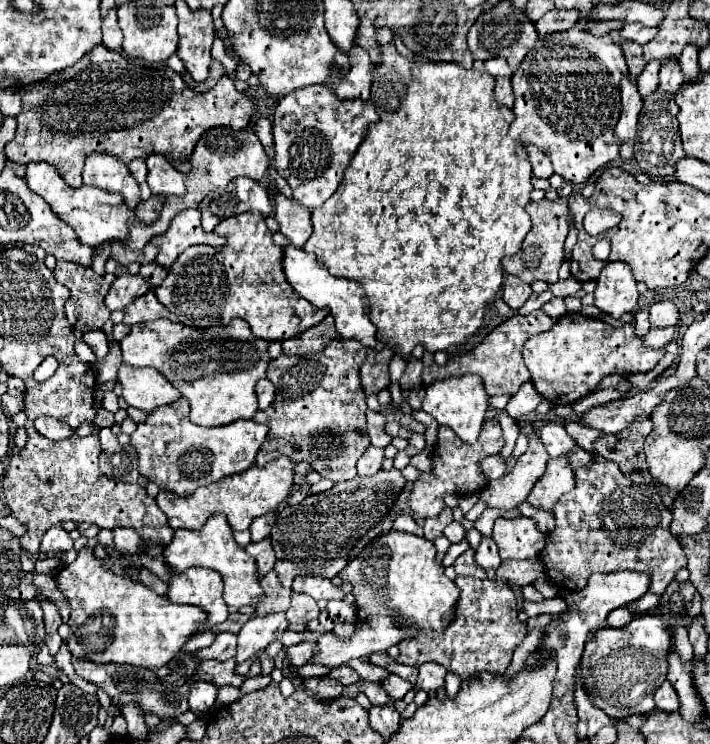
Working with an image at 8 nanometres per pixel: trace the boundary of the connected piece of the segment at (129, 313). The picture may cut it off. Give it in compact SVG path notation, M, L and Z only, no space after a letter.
M147 292L147 294L135 298L135 302L131 302L131 306L127 306L123 324L133 326L133 324L139 324L139 322L167 318L169 314L171 312L157 300L157 296L153 292Z

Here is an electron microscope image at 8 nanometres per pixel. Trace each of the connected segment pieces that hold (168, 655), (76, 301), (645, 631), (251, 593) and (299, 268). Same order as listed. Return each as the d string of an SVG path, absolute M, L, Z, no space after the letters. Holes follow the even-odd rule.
M89 546L79 550L75 562L59 572L57 584L71 604L71 636L67 646L75 656L87 656L93 662L161 668L175 658L183 644L205 622L205 610L199 610L199 606L173 604L169 598L155 594L139 580L113 574L109 568L105 568L103 560L95 558L95 550ZM93 616L99 616L97 656L93 638L89 638L89 634L81 634L85 622Z
M57 260L57 266L55 266L53 272L55 272L57 282L63 284L65 288L69 288L69 292L71 292L71 298L65 304L65 312L67 312L69 324L75 330L81 330L81 332L103 328L103 324L111 316L111 310L107 310L107 306L103 302L103 296L109 290L109 284L105 282L105 278L97 276L91 268L85 268L85 266L79 266L79 264L71 264L71 262L65 262L65 260Z
M655 614L637 616L625 628L597 630L585 642L581 658L581 674L589 700L611 718L627 718L655 710L653 694L667 680L665 658L671 648L669 626Z
M223 514L211 516L201 530L175 530L175 536L173 536L171 544L165 546L163 556L173 566L175 572L185 572L185 570L189 570L193 566L217 570L223 576L223 582L225 582L223 600L225 600L227 606L235 606L235 608L241 608L241 606L247 606L247 604L253 606L261 598L265 598L265 592L263 592L263 588L259 584L255 558L251 558L235 542L233 530L231 530L231 526L229 526L229 522L227 522L227 518Z
M293 246L285 248L283 270L285 270L289 284L295 288L295 292L301 298L309 300L313 306L331 308L331 314L335 318L335 326L337 326L337 332L341 334L341 338L345 338L345 340L353 338L353 340L359 340L367 348L375 348L375 344L377 344L375 326L369 320L369 302L367 302L367 296L363 294L363 288L359 286L359 282L331 276L323 266L317 264L317 258L313 254L293 248Z

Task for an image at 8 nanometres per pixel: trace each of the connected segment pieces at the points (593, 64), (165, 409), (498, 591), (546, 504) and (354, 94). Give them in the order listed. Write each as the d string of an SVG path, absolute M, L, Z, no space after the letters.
M573 26L565 32L539 38L511 80L515 94L515 122L509 128L509 136L525 144L535 144L539 150L543 150L551 158L555 174L559 174L563 180L585 184L597 168L619 156L621 142L615 138L615 124L621 114L619 82L623 76L627 76L623 50L609 36L597 38L587 30Z
M181 396L175 406L167 404L151 412L147 422L139 424L131 434L131 446L139 454L139 468L145 478L155 482L161 490L191 496L199 486L251 468L267 432L267 426L253 420L239 420L221 428L195 426L189 420L189 402Z
M457 576L455 582L461 590L455 620L443 632L421 632L417 638L399 642L401 654L397 662L415 668L419 668L425 662L437 662L449 672L459 674L461 678L477 676L481 670L491 674L503 674L511 664L515 646L527 634L525 624L517 618L517 604L511 586L503 580L479 580L471 576Z
M567 456L549 458L547 470L539 478L539 482L535 482L533 490L527 496L527 502L541 510L553 510L561 494L569 492L573 486L575 486L575 478L569 466L569 458Z
M353 46L349 54L349 72L343 78L339 74L331 74L331 78L327 78L327 86L341 100L353 100L353 98L367 100L373 76L375 66L369 54L363 48Z

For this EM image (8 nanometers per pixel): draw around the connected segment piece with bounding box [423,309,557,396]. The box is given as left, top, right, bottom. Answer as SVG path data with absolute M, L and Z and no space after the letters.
M535 310L531 312L529 316L511 316L509 320L505 320L503 324L499 324L495 330L491 330L487 334L487 338L477 346L473 348L471 352L467 354L461 354L457 358L453 358L451 362L447 362L447 366L429 366L425 368L425 380L423 380L423 386L429 386L433 380L441 380L441 378L449 378L449 376L463 376L463 374L477 374L483 378L485 382L485 390L489 396L497 396L497 394L515 394L525 382L531 380L529 376L529 370L521 358L521 350L523 350L523 344L527 342L527 338L535 336L535 334L541 334L541 332L547 332L551 330L551 326L555 326L555 318L547 316L545 312Z

